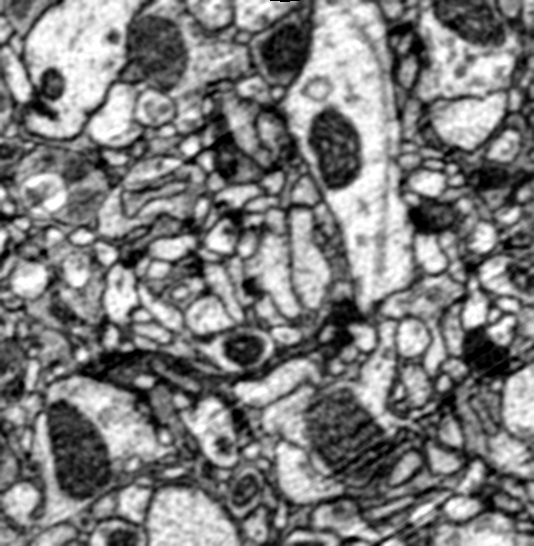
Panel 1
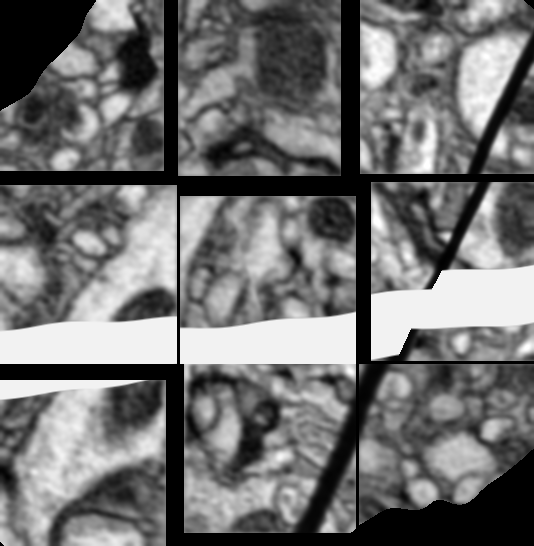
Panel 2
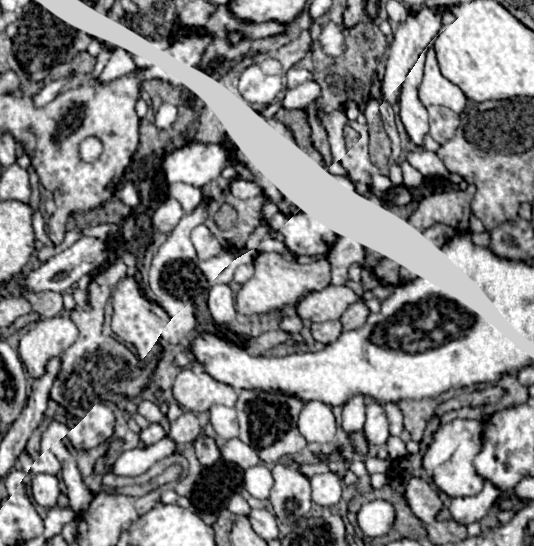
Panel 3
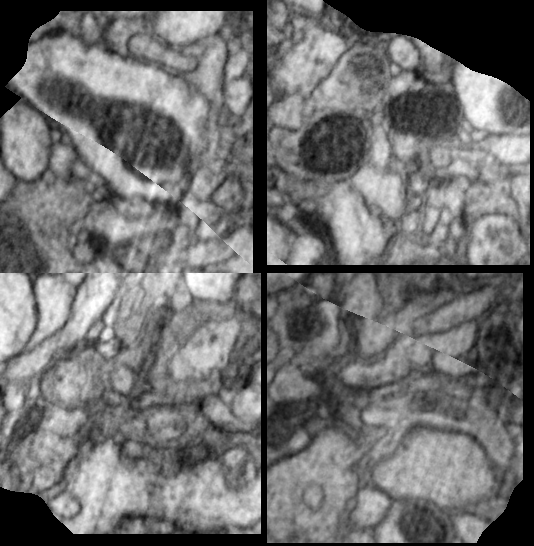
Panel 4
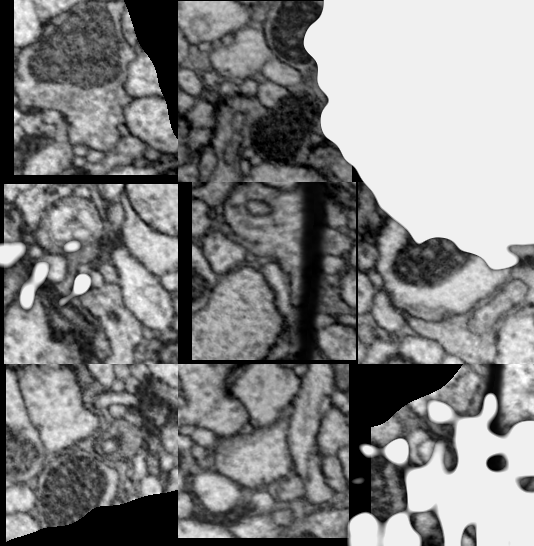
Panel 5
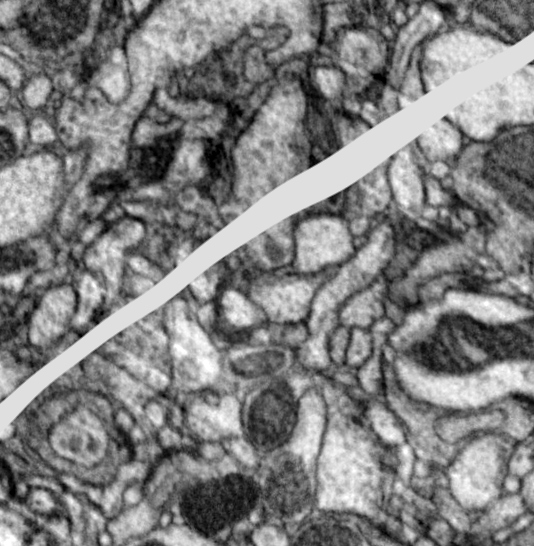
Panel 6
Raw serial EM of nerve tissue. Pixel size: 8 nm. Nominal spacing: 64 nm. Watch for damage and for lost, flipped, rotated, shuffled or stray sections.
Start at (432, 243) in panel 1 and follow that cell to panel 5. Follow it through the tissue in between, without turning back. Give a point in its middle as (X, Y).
(379, 353)

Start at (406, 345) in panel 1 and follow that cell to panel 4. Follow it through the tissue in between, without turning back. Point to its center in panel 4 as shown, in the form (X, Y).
(380, 151)

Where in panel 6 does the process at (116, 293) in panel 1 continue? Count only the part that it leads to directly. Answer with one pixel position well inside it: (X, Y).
(187, 169)

